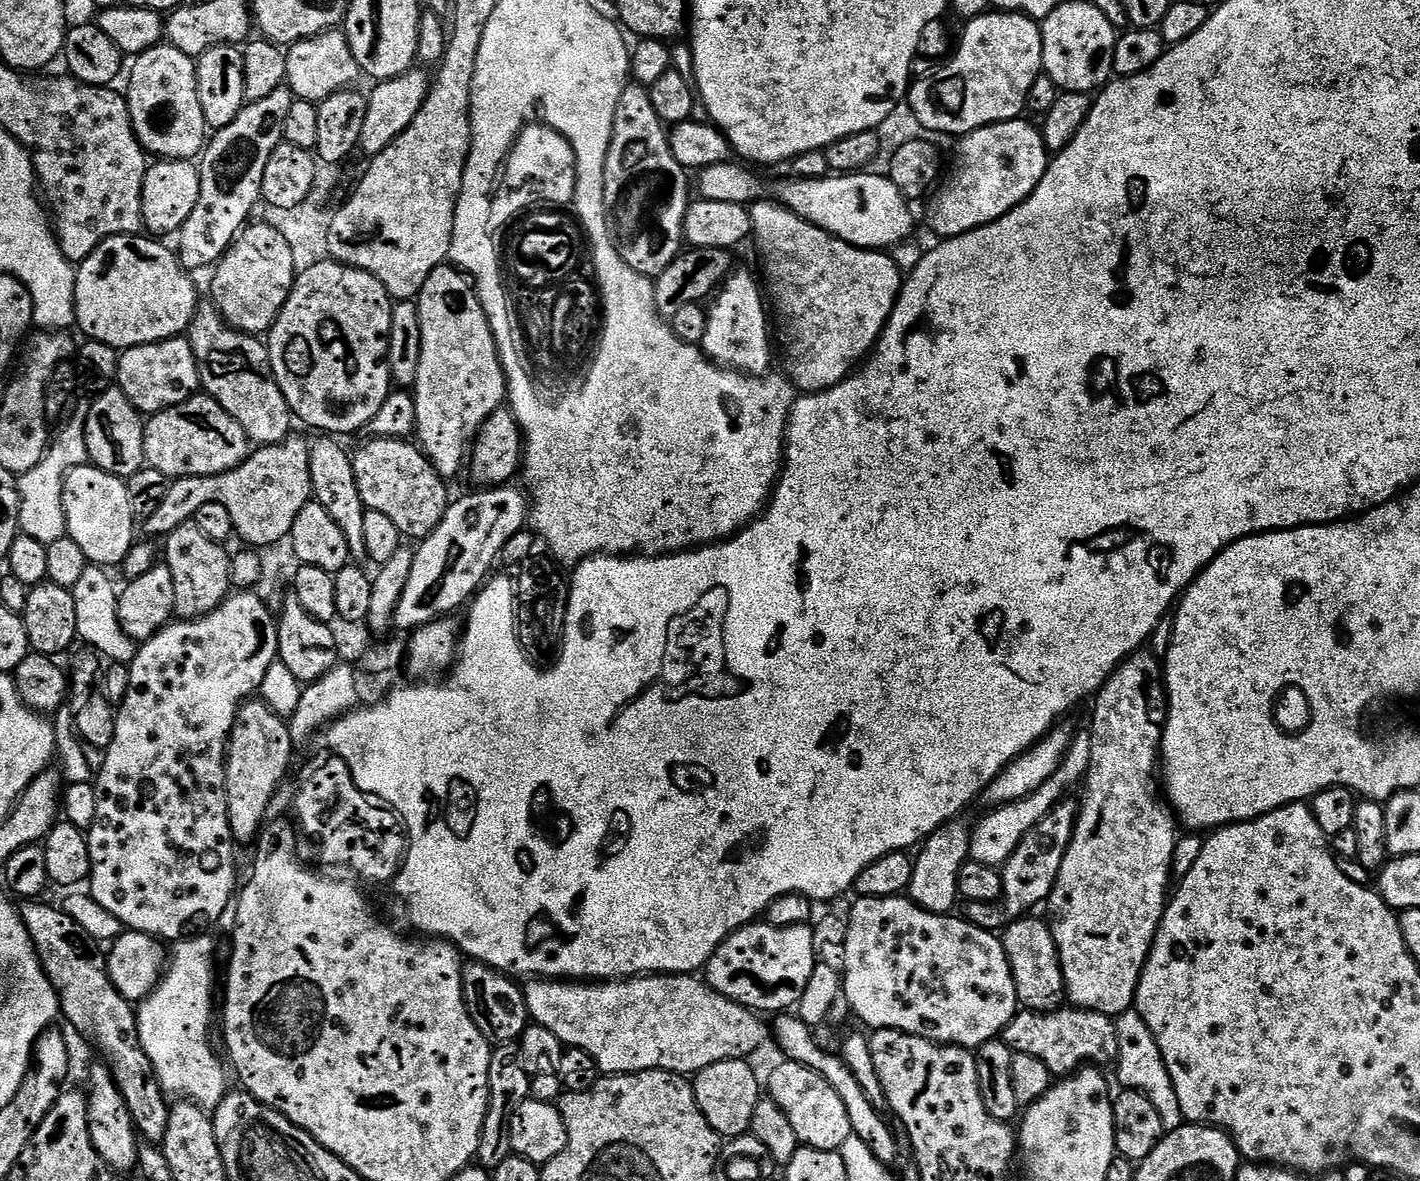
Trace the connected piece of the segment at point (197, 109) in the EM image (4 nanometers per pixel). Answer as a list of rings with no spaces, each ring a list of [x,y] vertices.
[[[167,42],[146,50],[131,61],[132,77],[128,80],[126,99],[132,125],[145,153],[165,160],[195,161],[203,153],[209,139],[210,129],[202,114],[202,102],[198,98],[198,78],[196,77],[196,60],[182,54],[182,50],[173,48]]]

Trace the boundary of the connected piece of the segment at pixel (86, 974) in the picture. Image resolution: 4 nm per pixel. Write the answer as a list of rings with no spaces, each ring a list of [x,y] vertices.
[[[28,902],[25,908],[19,909],[20,917],[24,920],[26,930],[36,946],[36,952],[40,956],[40,964],[44,967],[44,973],[50,978],[50,982],[60,994],[60,1006],[63,1019],[69,1020],[86,1039],[92,1040],[92,1044],[101,1052],[103,1063],[111,1068],[114,1082],[129,1107],[130,1118],[133,1126],[141,1137],[144,1136],[149,1145],[160,1146],[164,1143],[166,1134],[166,1122],[168,1121],[169,1101],[166,1094],[160,1088],[154,1066],[142,1050],[142,1042],[138,1038],[138,1022],[136,1021],[136,1008],[119,992],[108,973],[108,962],[105,953],[100,953],[100,944],[95,940],[93,933],[79,924],[77,917],[63,907],[55,908],[52,904],[40,904],[44,902]]]

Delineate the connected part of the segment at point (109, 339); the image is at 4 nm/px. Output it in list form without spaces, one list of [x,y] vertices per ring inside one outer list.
[[[148,234],[107,236],[76,268],[74,303],[77,329],[85,332],[89,341],[104,343],[117,350],[160,343],[183,337],[196,313],[196,284],[188,269],[180,264],[179,255],[167,248],[167,243]]]

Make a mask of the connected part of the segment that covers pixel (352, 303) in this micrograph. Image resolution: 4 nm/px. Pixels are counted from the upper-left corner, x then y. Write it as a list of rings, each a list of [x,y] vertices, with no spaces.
[[[331,258],[322,260],[317,265],[301,271],[297,275],[291,294],[286,298],[278,318],[266,333],[266,343],[268,345],[268,353],[270,354],[270,362],[272,363],[272,372],[276,375],[276,381],[286,398],[286,402],[292,407],[293,417],[299,423],[301,420],[302,423],[309,424],[312,428],[317,428],[315,431],[320,434],[356,432],[359,428],[367,429],[371,425],[374,414],[378,414],[378,410],[382,410],[382,402],[386,402],[389,392],[393,391],[394,388],[394,381],[388,365],[388,339],[390,338],[393,303],[394,301],[389,296],[386,286],[382,286],[382,282],[378,282],[378,278],[374,278],[357,268],[351,268],[345,264],[337,264]]]

